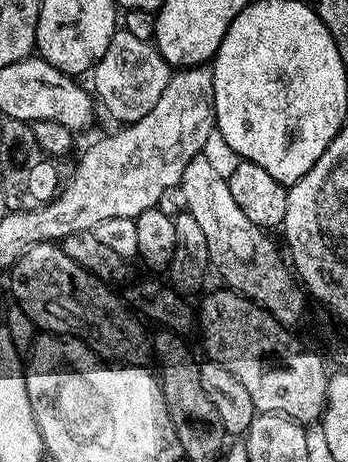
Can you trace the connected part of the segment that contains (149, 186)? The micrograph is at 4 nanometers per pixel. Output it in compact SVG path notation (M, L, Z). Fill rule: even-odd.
M168 84L157 105L141 120L121 127L121 132L113 136L104 136L96 140L84 152L72 181L60 192L57 200L49 199L42 207L35 209L36 236L35 243L62 242L66 236L76 236L79 232L91 233L100 222L110 218L135 220L143 211L157 207L159 201L168 191L179 189L186 166L196 156L201 155L206 146L206 138L217 127L216 114L212 106L181 104L176 101L176 87Z

